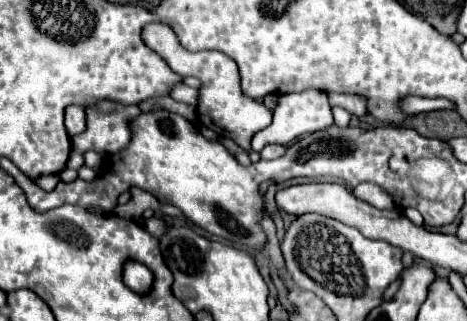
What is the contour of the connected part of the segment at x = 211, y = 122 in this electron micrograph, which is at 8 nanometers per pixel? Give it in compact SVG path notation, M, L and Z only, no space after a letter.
M163 23L145 25L141 35L143 35L143 41L149 41L149 47L155 53L159 53L169 63L173 71L177 71L179 75L193 75L193 77L201 79L203 87L199 91L201 99L199 99L199 107L197 107L199 121L205 127L219 133L219 135L229 135L239 147L249 149L251 137L271 123L273 113L263 103L259 103L255 99L249 99L241 91L241 87L239 87L239 69L237 69L235 61L229 59L223 53L217 53L217 51L189 53L187 49L181 47L181 43L179 43L177 35L171 31L171 27L163 25Z

